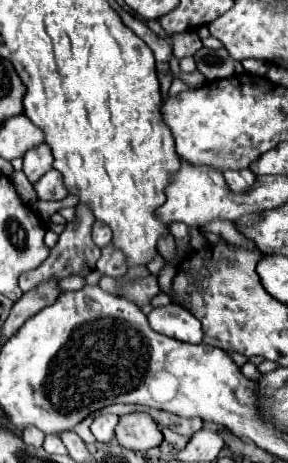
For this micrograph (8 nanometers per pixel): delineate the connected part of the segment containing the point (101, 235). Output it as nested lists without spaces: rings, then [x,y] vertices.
[[[95,221],[95,223],[93,223],[93,243],[103,249],[109,241],[111,241],[111,231],[109,231],[109,227],[105,227],[101,221]]]

